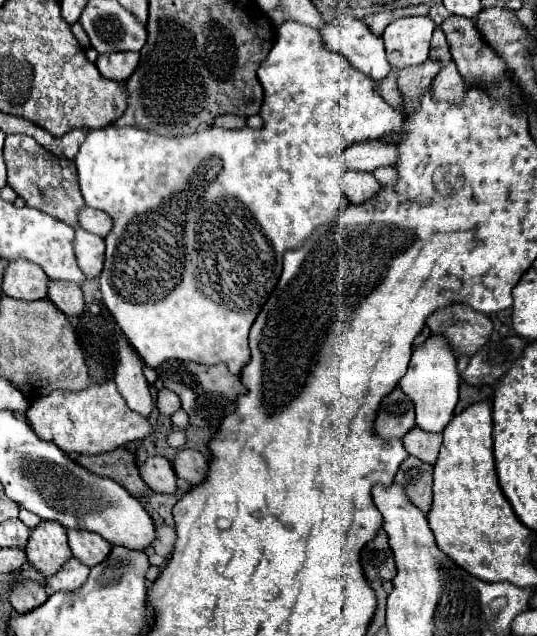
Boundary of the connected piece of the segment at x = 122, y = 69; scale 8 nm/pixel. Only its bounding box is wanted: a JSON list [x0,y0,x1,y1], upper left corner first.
[95,52,139,82]

